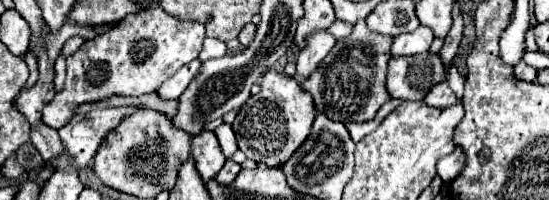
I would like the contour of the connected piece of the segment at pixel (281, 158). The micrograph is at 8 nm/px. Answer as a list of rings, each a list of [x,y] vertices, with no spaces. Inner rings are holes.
[[[270,70],[262,78],[262,98],[256,100],[252,96],[246,106],[238,112],[232,130],[238,140],[238,148],[252,158],[256,164],[264,164],[268,168],[280,168],[308,138],[312,130],[312,122],[316,118],[312,96],[300,88],[294,78],[282,76]],[[238,130],[238,132],[236,132]]]

